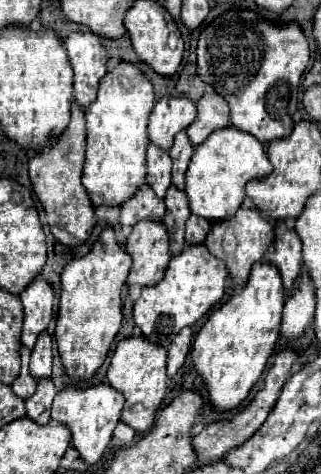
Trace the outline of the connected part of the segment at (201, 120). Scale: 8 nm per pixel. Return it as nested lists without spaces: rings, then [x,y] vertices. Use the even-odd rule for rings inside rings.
[[[204,93],[198,101],[198,115],[186,129],[192,145],[200,145],[212,131],[230,125],[230,109],[224,97],[218,93]]]

